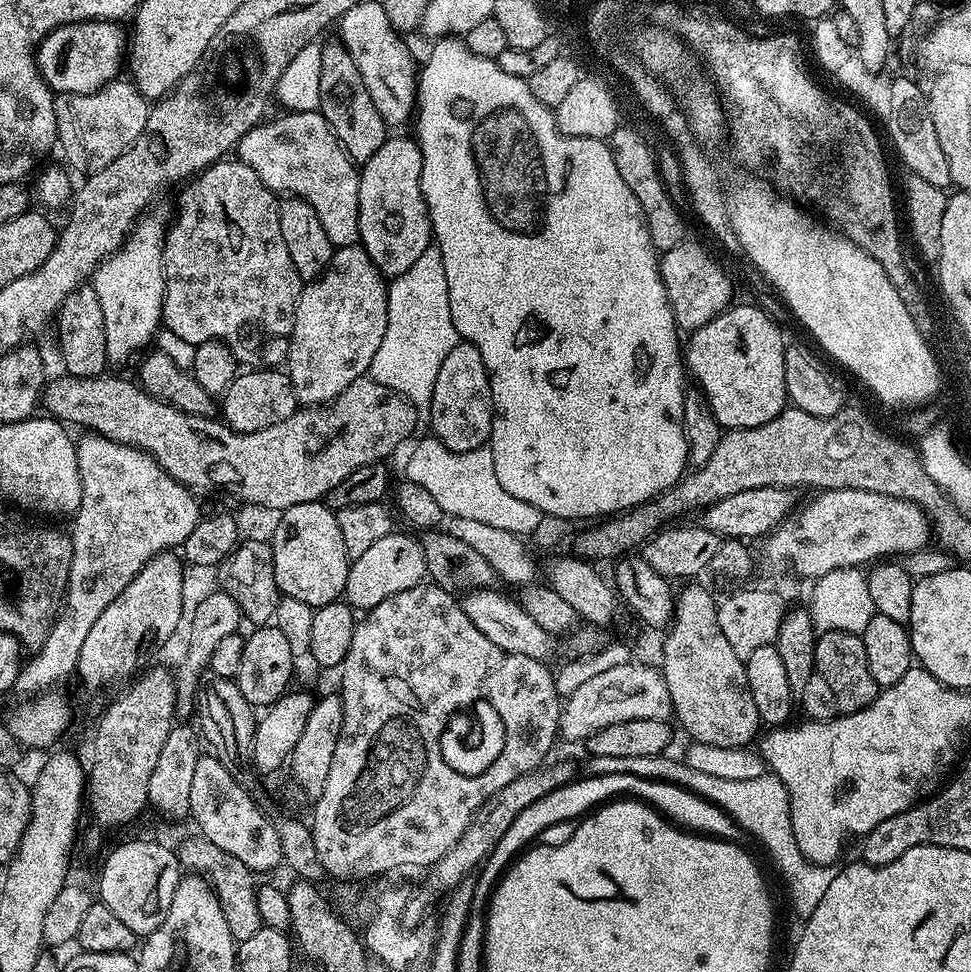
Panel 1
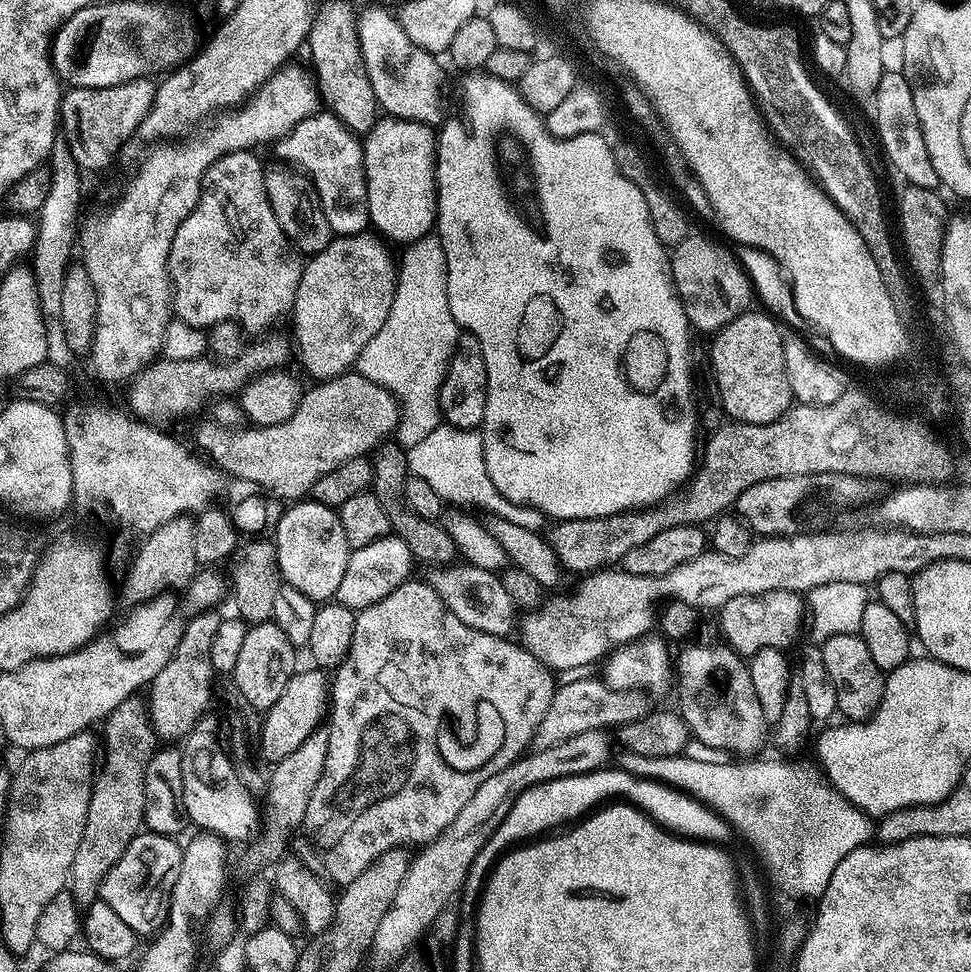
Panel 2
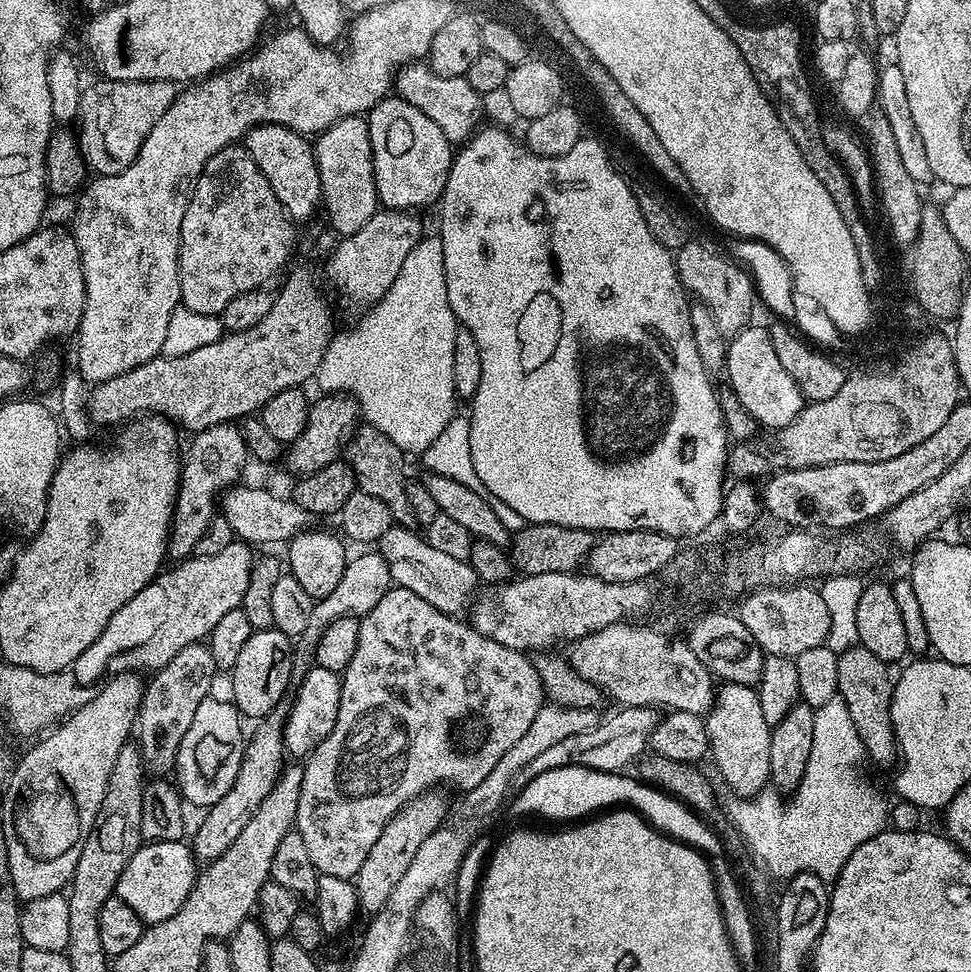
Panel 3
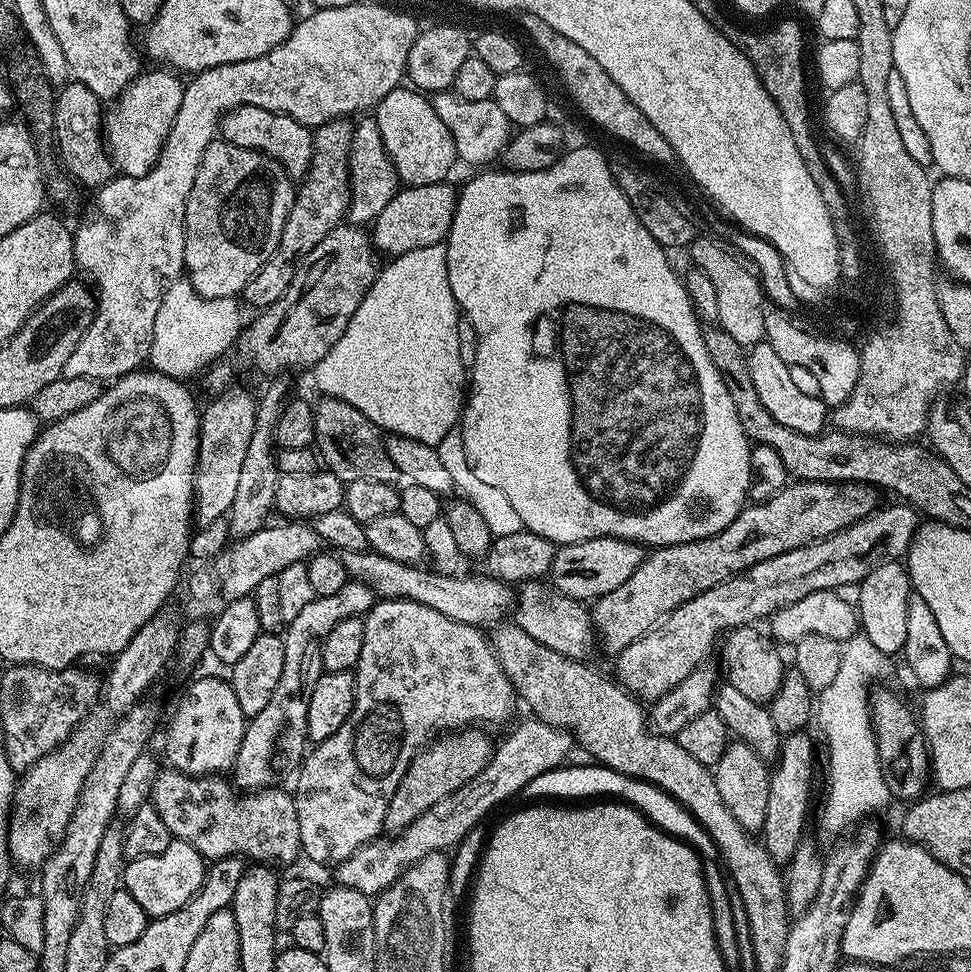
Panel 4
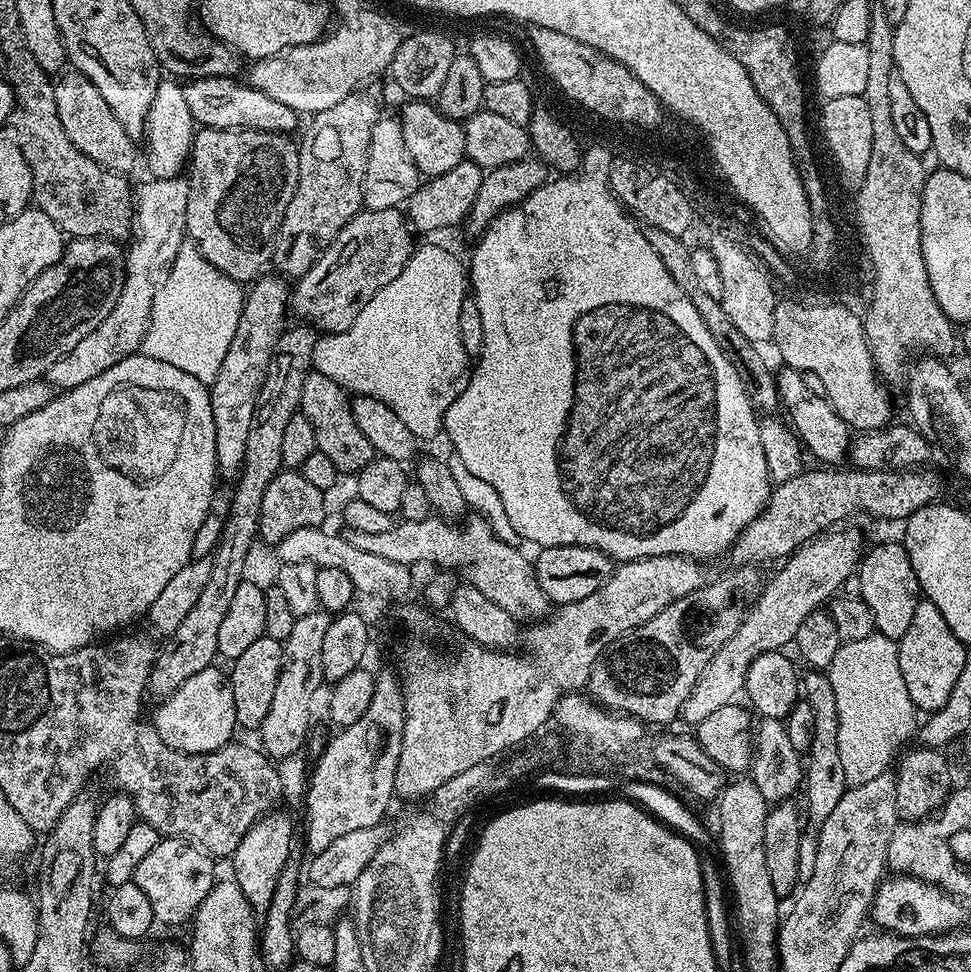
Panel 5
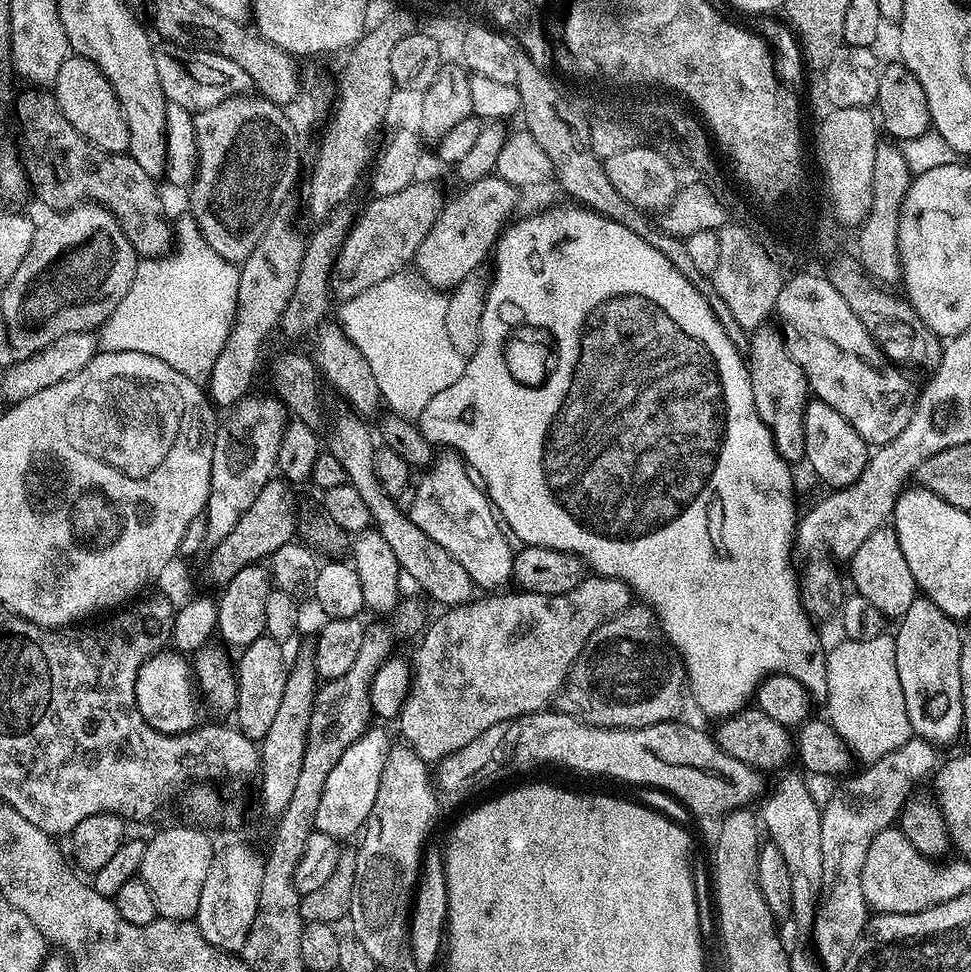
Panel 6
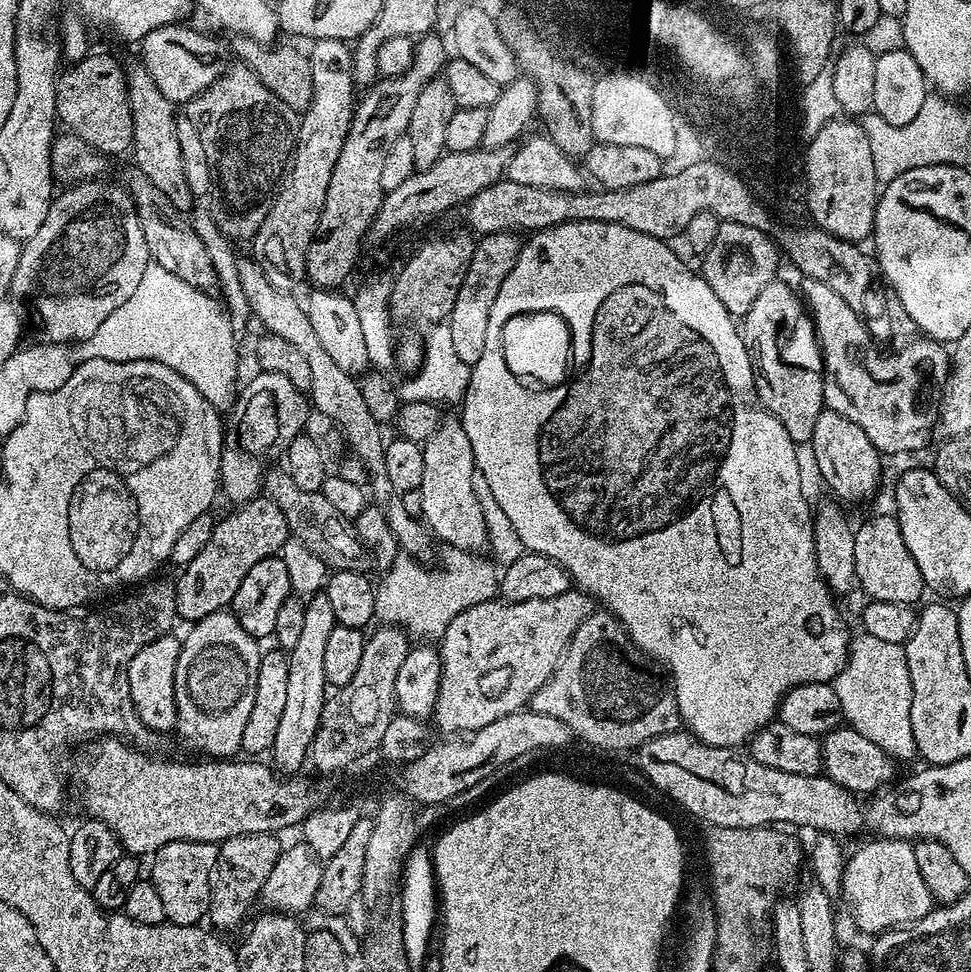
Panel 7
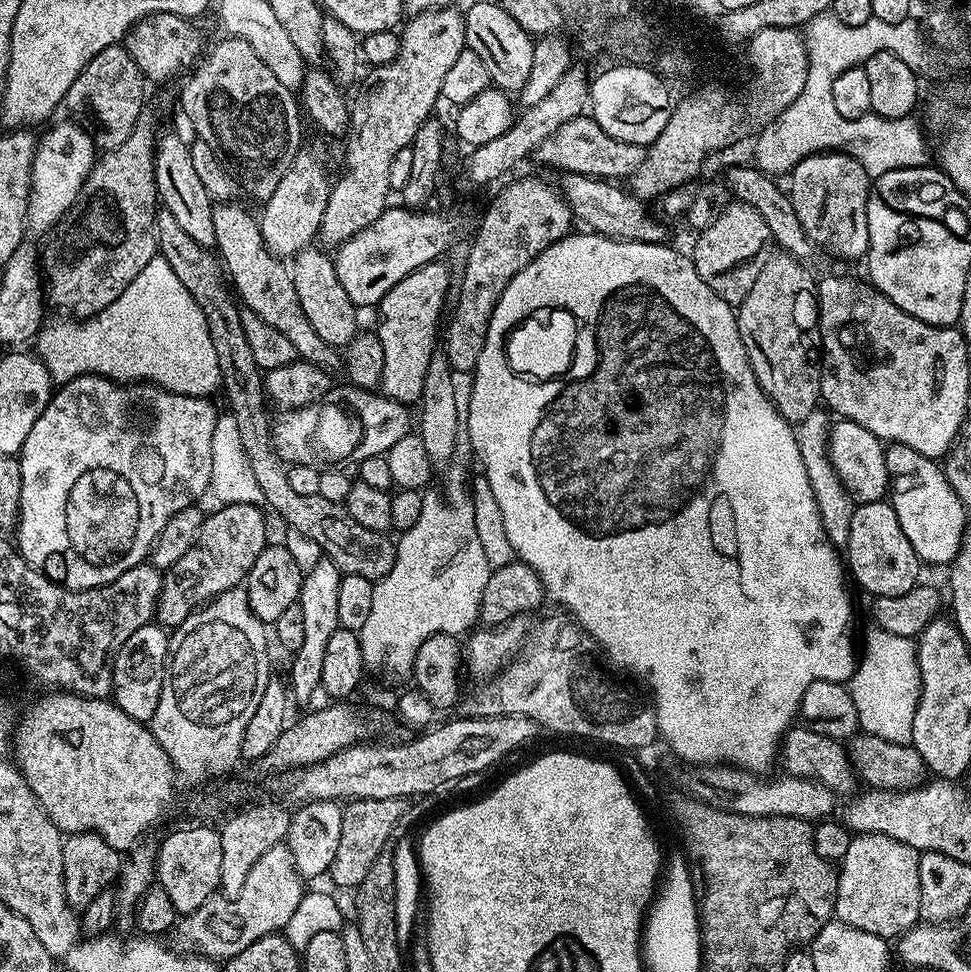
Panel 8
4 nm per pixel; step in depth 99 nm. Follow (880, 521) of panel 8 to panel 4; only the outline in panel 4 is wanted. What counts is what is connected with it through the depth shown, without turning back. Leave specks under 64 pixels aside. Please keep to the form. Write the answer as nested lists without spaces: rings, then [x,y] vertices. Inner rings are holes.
[[[886,560],[879,564],[866,578],[861,580],[859,585],[860,593],[855,609],[858,613],[858,628],[870,643],[882,654],[889,658],[894,654],[903,653],[906,646],[906,610],[908,599],[914,594],[912,579],[908,577],[908,569],[903,563]]]

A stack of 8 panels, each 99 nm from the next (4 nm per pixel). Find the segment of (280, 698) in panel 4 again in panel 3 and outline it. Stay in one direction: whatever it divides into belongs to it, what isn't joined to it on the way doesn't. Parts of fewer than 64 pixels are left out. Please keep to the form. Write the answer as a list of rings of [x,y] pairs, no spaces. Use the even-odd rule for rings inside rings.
[[[364,550],[361,556],[353,555],[349,559],[346,570],[342,570],[342,578],[338,581],[338,586],[326,598],[315,601],[310,614],[310,622],[306,625],[306,630],[295,641],[294,651],[292,653],[292,674],[293,677],[300,678],[310,667],[310,661],[313,659],[318,638],[322,638],[322,630],[334,622],[334,618],[343,616],[361,617],[365,616],[382,598],[393,588],[390,566],[384,561],[384,557],[376,550]],[[282,702],[253,727],[256,728],[253,732],[251,729],[244,746],[244,757],[238,766],[238,778],[234,778],[234,786],[230,786],[223,798],[203,813],[204,821],[197,826],[196,837],[190,840],[193,853],[201,861],[213,860],[230,850],[230,842],[234,842],[234,838],[242,834],[246,822],[254,818],[254,810],[262,806],[262,798],[266,798],[274,782],[278,782],[280,773],[286,767],[284,726],[288,723],[288,713],[289,705]]]

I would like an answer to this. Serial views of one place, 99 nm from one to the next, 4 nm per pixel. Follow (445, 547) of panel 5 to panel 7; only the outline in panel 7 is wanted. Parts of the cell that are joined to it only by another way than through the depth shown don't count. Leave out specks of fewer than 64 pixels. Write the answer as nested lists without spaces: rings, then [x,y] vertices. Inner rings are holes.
[[[441,419],[437,429],[431,437],[422,444],[422,486],[419,491],[422,494],[422,510],[420,516],[427,530],[435,539],[442,540],[442,544],[458,550],[466,550],[477,554],[483,553],[488,547],[488,535],[486,534],[486,518],[482,518],[482,506],[480,499],[474,494],[474,479],[478,475],[476,471],[476,459],[474,450],[470,446],[470,438],[466,438],[466,430],[459,419]]]

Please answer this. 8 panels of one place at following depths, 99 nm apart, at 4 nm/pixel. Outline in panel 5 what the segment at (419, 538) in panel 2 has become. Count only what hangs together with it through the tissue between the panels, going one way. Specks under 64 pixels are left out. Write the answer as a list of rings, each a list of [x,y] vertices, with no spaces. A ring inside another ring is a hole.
[[[315,370],[309,372],[302,386],[298,412],[305,416],[310,426],[314,426],[316,451],[326,454],[340,474],[360,472],[370,461],[376,459],[378,453],[372,449],[370,442],[366,442],[366,434],[358,430],[358,422],[354,422],[349,393],[339,388],[330,378],[326,378],[326,374]]]

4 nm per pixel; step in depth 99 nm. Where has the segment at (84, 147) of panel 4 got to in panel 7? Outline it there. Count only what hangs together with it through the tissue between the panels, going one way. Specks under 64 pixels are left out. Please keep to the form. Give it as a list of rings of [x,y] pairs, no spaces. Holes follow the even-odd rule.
[[[100,52],[75,61],[59,73],[56,81],[56,115],[69,133],[105,157],[120,156],[129,151],[134,138],[134,118],[128,97],[125,65]]]

